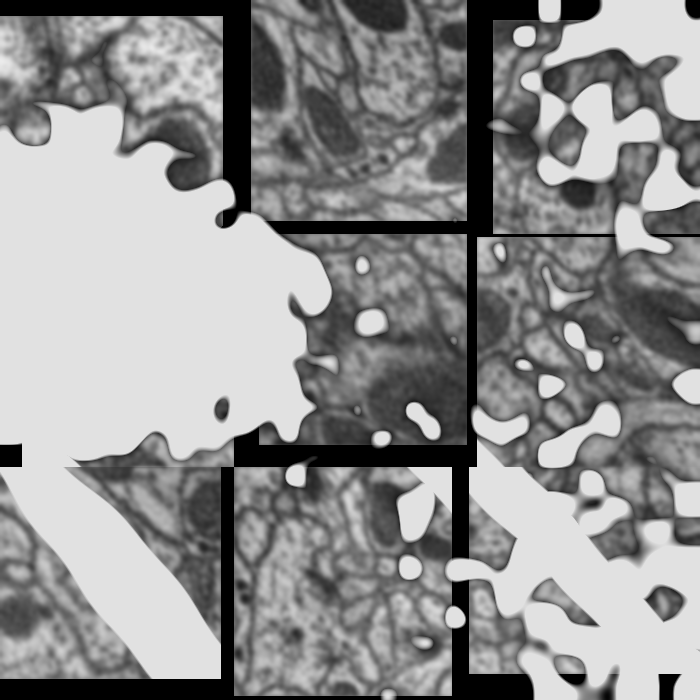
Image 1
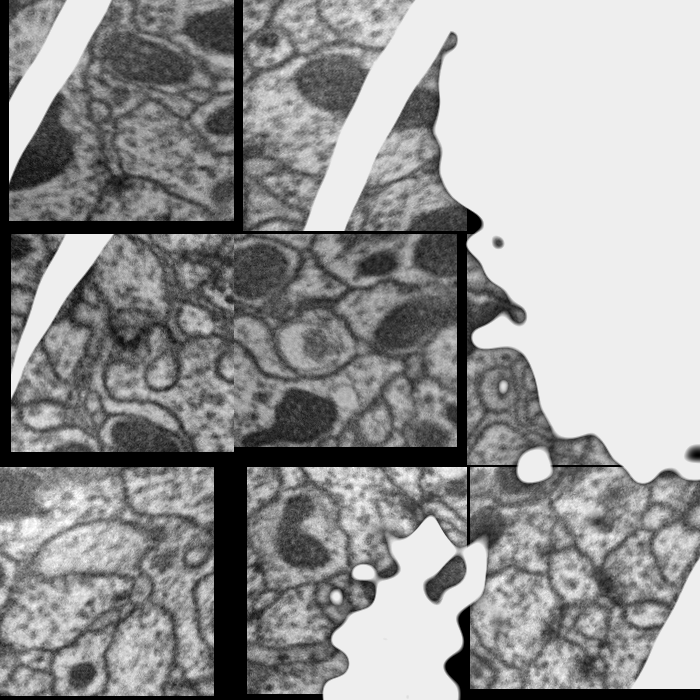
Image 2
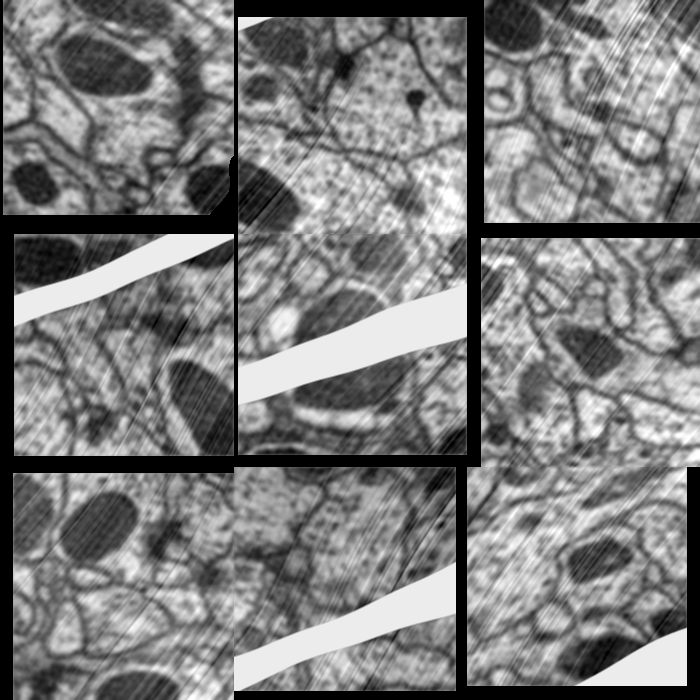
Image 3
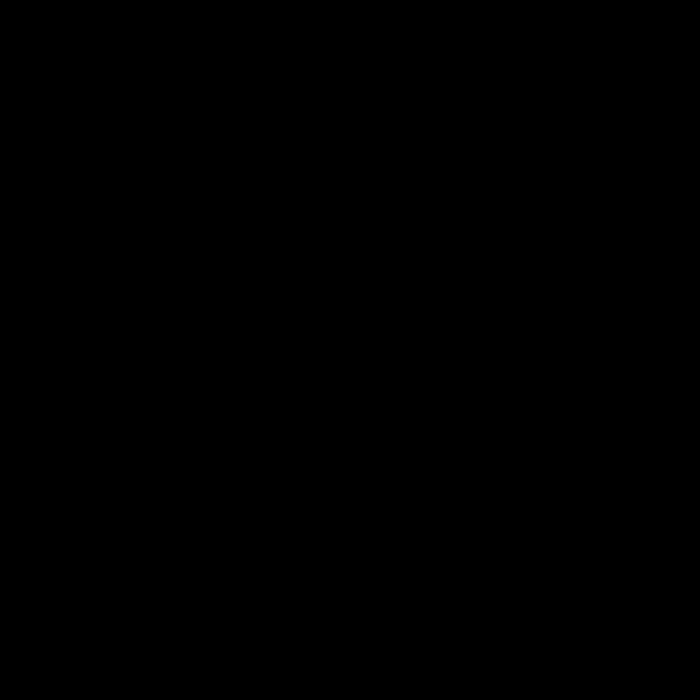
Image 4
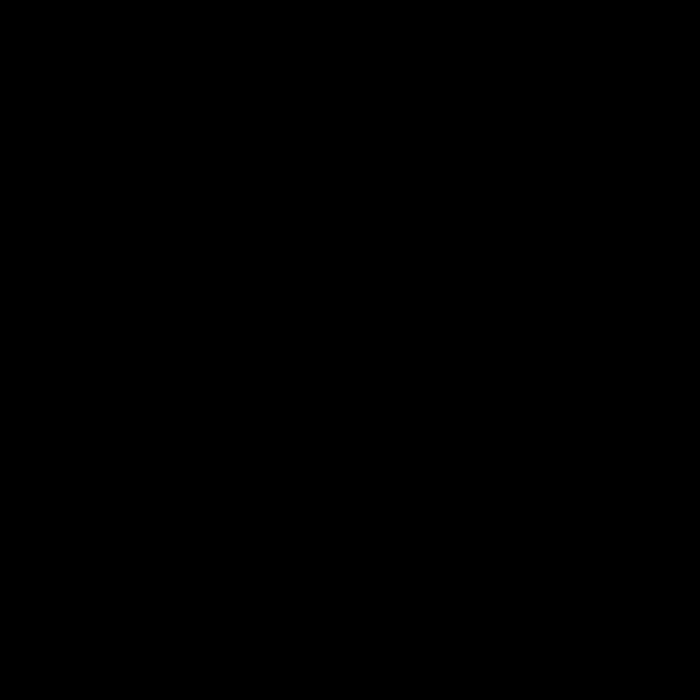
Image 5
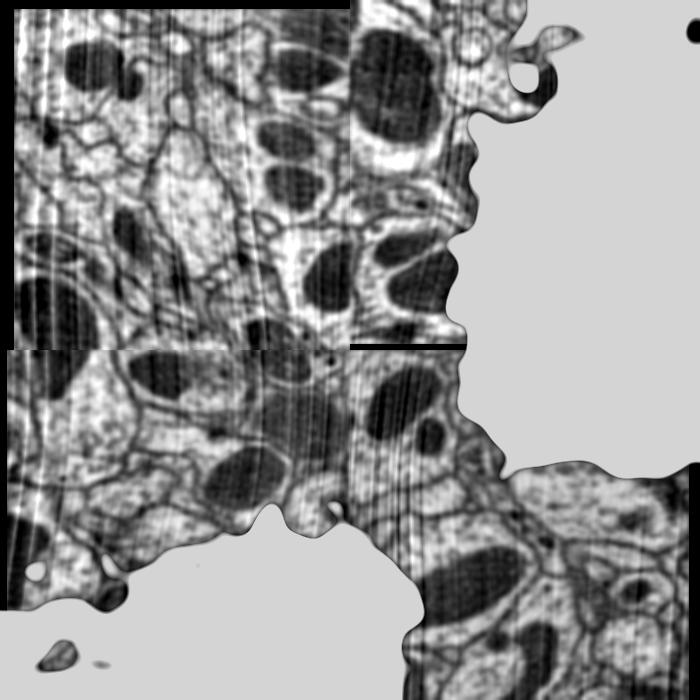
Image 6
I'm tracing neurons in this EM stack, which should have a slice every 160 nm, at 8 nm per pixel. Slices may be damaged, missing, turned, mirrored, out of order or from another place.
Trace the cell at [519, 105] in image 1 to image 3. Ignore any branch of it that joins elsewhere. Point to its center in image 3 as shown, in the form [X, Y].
[586, 351]

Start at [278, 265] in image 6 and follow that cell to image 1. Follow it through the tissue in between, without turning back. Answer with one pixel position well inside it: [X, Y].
[479, 524]

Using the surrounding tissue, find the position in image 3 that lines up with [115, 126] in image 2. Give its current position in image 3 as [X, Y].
[258, 606]

